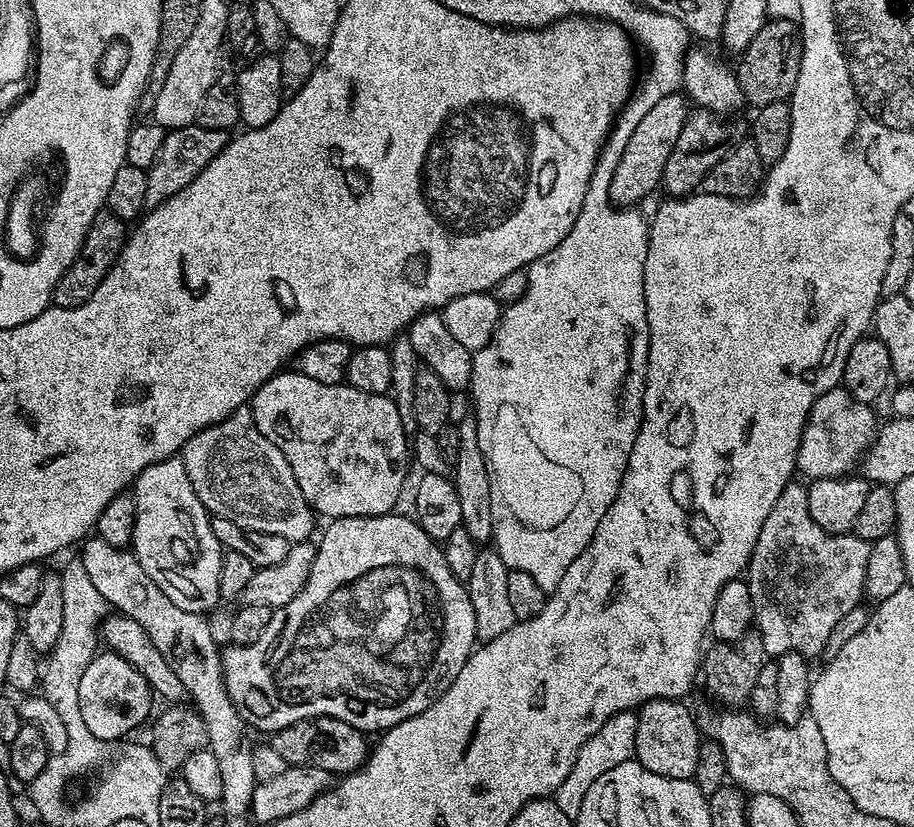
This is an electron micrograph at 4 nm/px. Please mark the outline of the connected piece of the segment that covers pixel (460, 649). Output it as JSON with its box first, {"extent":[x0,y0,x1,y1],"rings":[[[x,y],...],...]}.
{"extent":[223,515,478,734],"rings":[[[411,515],[396,516],[341,516],[333,519],[332,524],[318,540],[318,555],[312,563],[312,569],[302,590],[284,608],[275,609],[262,634],[253,644],[228,646],[223,649],[224,681],[228,687],[230,698],[244,719],[245,725],[261,728],[265,734],[273,734],[283,728],[299,725],[321,716],[333,716],[342,722],[350,722],[350,726],[360,729],[365,734],[383,733],[393,728],[406,718],[414,718],[414,714],[422,714],[442,695],[458,678],[458,670],[466,666],[468,656],[477,647],[478,637],[474,622],[474,606],[468,597],[465,581],[454,578],[454,570],[446,564],[444,549],[437,541],[422,530]]]}

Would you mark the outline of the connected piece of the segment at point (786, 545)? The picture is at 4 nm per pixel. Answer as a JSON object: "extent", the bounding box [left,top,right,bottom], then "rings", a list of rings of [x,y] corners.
{"extent":[746,482,871,658],"rings":[[[789,482],[778,502],[770,510],[752,556],[748,560],[746,579],[750,590],[750,602],[754,606],[754,628],[762,638],[765,657],[779,658],[787,652],[797,652],[809,658],[819,657],[830,638],[830,630],[850,610],[861,607],[865,599],[866,562],[870,562],[871,543],[854,534],[830,534],[810,518],[806,506],[807,487]]]}

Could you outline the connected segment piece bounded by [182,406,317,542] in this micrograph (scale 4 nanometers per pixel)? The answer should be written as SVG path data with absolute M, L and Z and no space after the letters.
M251 407L239 408L222 422L210 424L194 434L194 438L185 442L182 455L190 486L194 486L194 494L198 494L202 506L212 516L230 518L230 522L238 522L238 526L247 528L249 532L278 534L290 542L304 542L311 537L308 535L317 517L302 494L298 478L294 478L294 470L290 470L290 462L286 462L282 450L278 450L278 446L274 446L274 442L270 442L270 438L258 430Z

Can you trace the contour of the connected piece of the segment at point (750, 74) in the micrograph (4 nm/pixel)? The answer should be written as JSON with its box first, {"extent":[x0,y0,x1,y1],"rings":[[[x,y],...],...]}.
{"extent":[735,19,804,106],"rings":[[[769,19],[768,23],[758,30],[754,42],[739,57],[740,68],[735,74],[740,80],[742,94],[749,105],[759,106],[788,100],[798,82],[798,70],[804,45],[800,43],[800,25],[795,20]]]}

